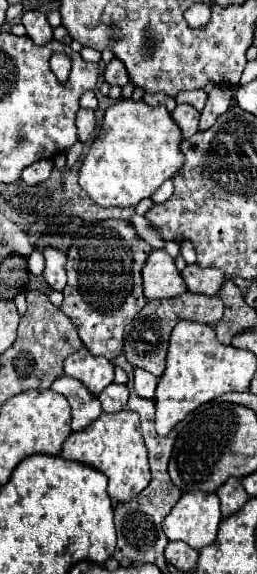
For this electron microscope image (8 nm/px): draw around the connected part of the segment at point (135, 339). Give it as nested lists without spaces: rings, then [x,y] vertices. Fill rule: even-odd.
[[[185,292],[167,300],[149,300],[143,310],[135,316],[135,320],[127,326],[125,332],[125,356],[131,366],[143,368],[155,376],[161,376],[165,370],[165,356],[169,348],[171,330],[179,320],[197,320],[205,324],[215,324],[223,318],[223,300],[219,296],[205,296]]]

